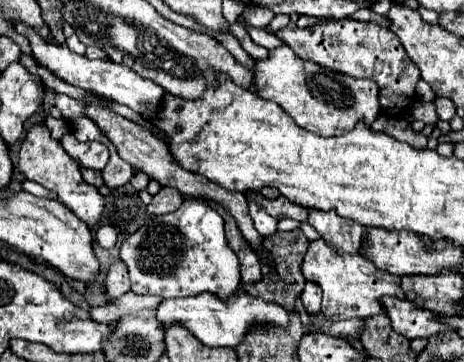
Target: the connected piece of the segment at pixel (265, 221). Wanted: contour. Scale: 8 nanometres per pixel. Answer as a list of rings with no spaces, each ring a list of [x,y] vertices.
[[[248,198],[248,210],[254,222],[254,228],[260,232],[260,236],[272,236],[276,232],[276,222],[272,216],[268,216],[252,198]]]

